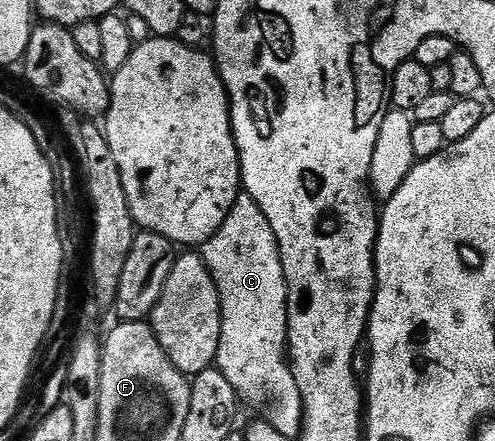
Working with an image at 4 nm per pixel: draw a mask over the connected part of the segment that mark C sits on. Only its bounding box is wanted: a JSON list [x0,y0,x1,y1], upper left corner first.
[200,195,296,421]

